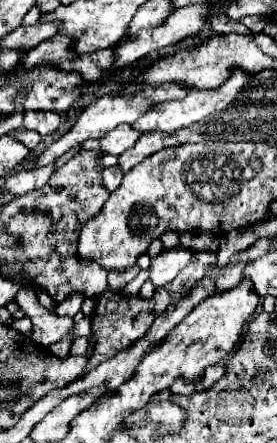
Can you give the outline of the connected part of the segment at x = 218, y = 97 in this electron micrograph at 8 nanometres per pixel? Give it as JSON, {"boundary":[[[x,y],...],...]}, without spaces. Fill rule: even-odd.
{"boundary":[[[234,73],[224,85],[220,85],[220,89],[210,89],[210,91],[202,91],[202,89],[188,89],[188,95],[180,101],[164,101],[158,105],[152,105],[152,109],[148,109],[148,113],[144,113],[136,123],[132,123],[132,129],[140,131],[140,133],[152,133],[152,131],[162,131],[162,133],[174,133],[176,129],[184,129],[190,127],[194,123],[198,123],[200,119],[204,119],[206,115],[214,113],[214,111],[224,111],[234,97],[240,93],[240,89],[250,81],[248,73]]]}

